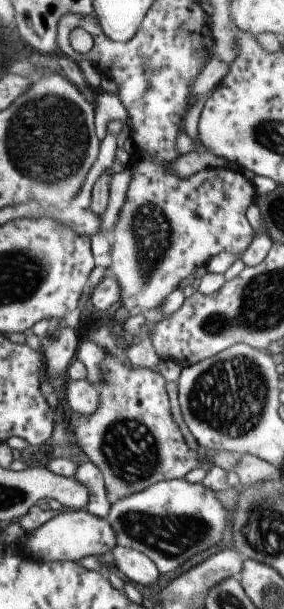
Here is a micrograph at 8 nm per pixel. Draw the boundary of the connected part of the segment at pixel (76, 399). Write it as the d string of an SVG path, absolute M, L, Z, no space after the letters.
M84 378L78 381L68 379L65 384L64 400L72 412L84 417L91 416L98 409L98 388Z

